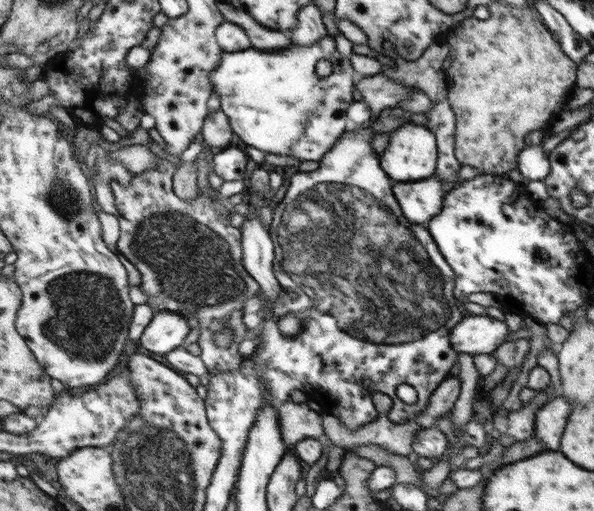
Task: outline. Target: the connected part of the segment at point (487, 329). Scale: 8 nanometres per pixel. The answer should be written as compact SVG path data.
M468 315L451 333L451 345L457 353L470 355L493 353L501 343L507 342L510 332L505 321L488 315Z

